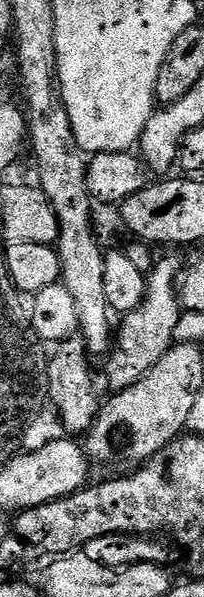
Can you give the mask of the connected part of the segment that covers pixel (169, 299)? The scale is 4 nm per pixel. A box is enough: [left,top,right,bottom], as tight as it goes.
[107,258,182,392]

